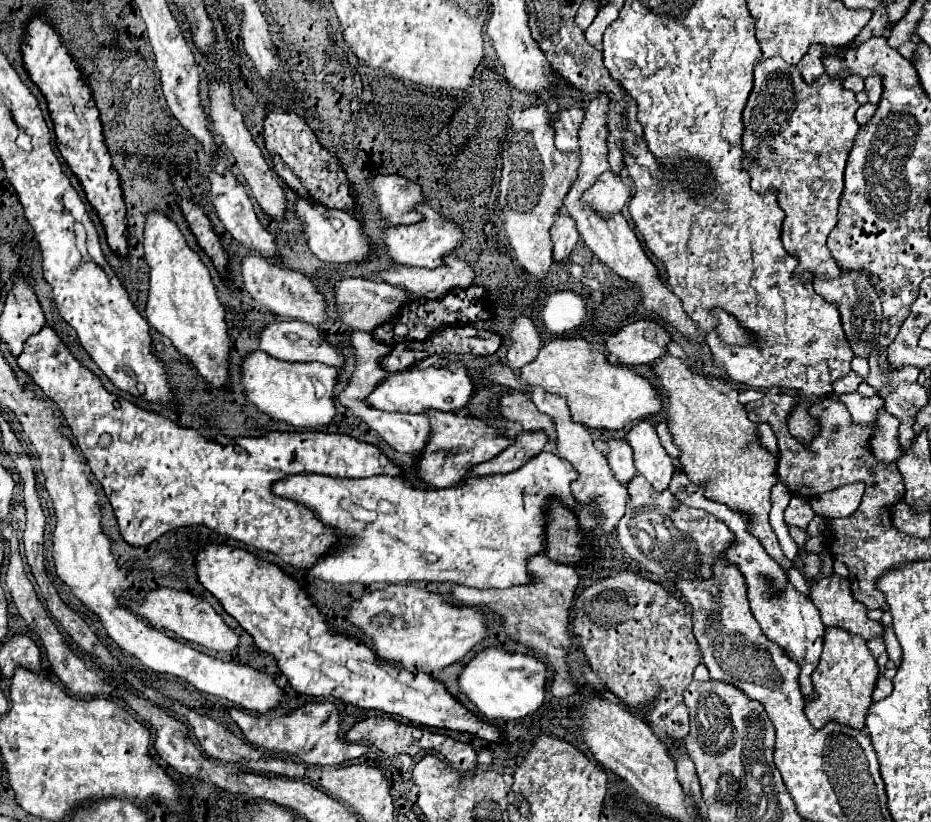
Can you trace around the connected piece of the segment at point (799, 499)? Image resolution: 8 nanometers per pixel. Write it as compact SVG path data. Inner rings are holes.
M795 494L789 502L789 506L785 508L785 524L787 526L805 528L811 522L813 516L815 516L815 512L811 508L811 498L807 498L807 496L797 496Z

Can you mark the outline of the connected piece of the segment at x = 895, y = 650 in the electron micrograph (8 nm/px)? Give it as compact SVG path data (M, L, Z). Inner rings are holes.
M884 626L884 642L886 645L886 651L888 657L891 661L894 662L896 668L901 664L902 650L900 644L895 636L895 633L891 627Z

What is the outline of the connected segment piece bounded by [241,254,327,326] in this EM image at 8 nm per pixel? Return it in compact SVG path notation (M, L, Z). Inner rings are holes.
M249 254L241 260L241 276L243 276L243 286L251 294L251 298L257 300L261 306L269 308L271 312L281 314L285 318L309 322L313 326L319 326L323 320L327 320L325 298L317 292L315 284L309 278L305 278L301 272L269 264L265 258Z

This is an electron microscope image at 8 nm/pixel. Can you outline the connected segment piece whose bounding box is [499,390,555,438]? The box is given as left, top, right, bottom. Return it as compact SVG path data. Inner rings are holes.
M503 392L499 396L499 408L507 420L519 422L525 430L545 430L549 438L555 438L553 422L549 416L537 412L537 406L529 400L529 396L525 396L525 392Z

